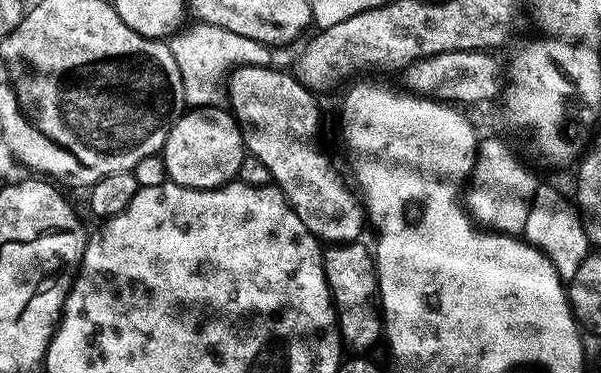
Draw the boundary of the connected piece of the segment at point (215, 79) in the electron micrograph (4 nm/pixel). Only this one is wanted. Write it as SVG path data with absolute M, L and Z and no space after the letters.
M211 24L211 36L195 36L195 42L169 44L170 53L181 73L184 103L188 107L220 107L226 103L226 91L222 88L225 77L234 67L257 65L270 67L274 49L256 39L242 37L225 27Z

